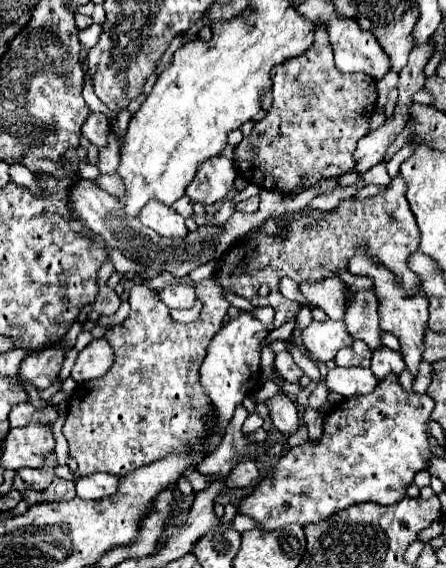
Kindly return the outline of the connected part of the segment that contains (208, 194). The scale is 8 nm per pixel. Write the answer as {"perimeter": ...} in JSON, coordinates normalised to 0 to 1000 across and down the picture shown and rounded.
{"perimeter":[[[484,273],[444,294],[439,312],[417,329],[417,343],[435,357],[475,361],[511,343],[511,336],[525,326],[525,315],[529,315],[525,287],[498,273]]]}

